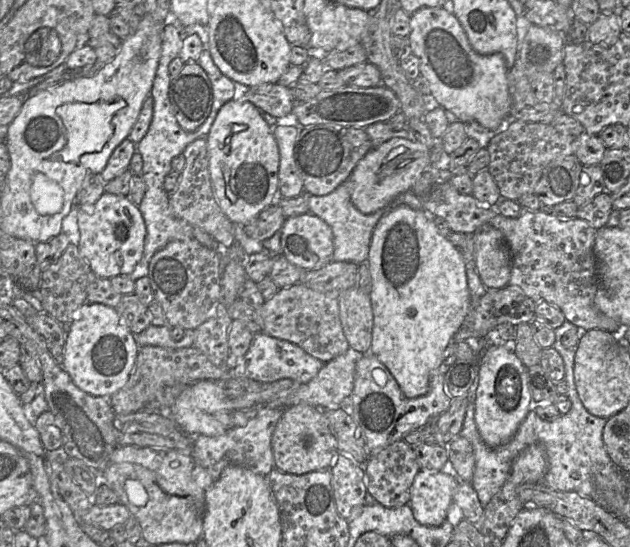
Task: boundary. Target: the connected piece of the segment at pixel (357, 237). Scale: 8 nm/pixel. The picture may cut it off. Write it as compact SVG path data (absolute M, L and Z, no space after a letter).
M348 178L331 193L324 196L315 196L306 191L302 195L307 199L309 213L325 221L333 234L332 261L349 261L358 265L366 263L373 229L379 219L401 205L409 206L414 210L424 210L422 202L411 190L397 195L386 206L371 214L363 214L352 204L350 195L352 183Z

